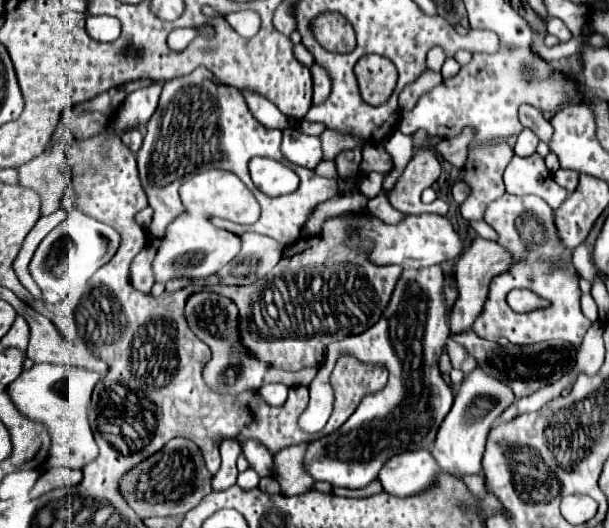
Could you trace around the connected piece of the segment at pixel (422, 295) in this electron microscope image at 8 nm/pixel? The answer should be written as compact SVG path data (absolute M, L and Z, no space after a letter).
M440 266L404 270L378 324L358 336L348 336L346 340L332 342L328 346L324 364L308 386L308 412L332 410L334 396L328 378L336 360L344 354L354 356L366 364L382 364L388 370L388 384L378 394L366 396L358 410L336 432L308 442L306 472L312 476L312 480L344 488L364 488L378 476L382 464L388 458L420 448L430 450L438 426L450 412L454 398L438 370L438 358L450 336L442 284L444 272Z

